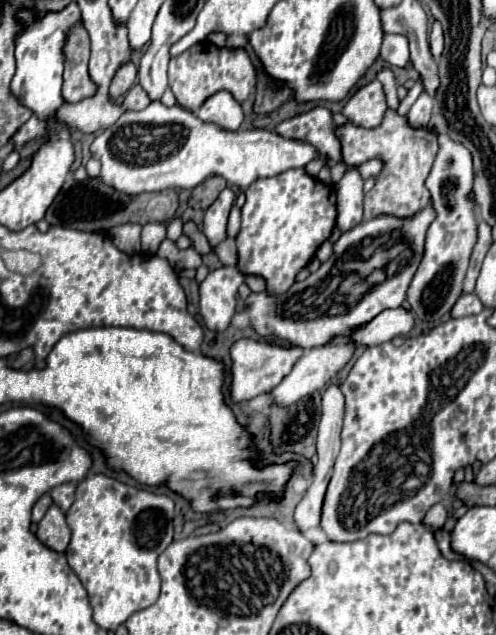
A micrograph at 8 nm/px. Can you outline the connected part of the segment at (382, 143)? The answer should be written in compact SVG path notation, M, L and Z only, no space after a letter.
M394 109L384 113L384 119L374 129L362 129L352 121L336 127L336 137L342 143L342 157L348 165L360 165L368 159L382 159L384 169L376 185L364 195L364 217L374 219L378 215L392 215L398 219L408 219L426 209L430 203L430 193L424 187L424 179L430 173L432 161L438 151L436 133L428 129L414 129L408 125L406 117L400 117Z

